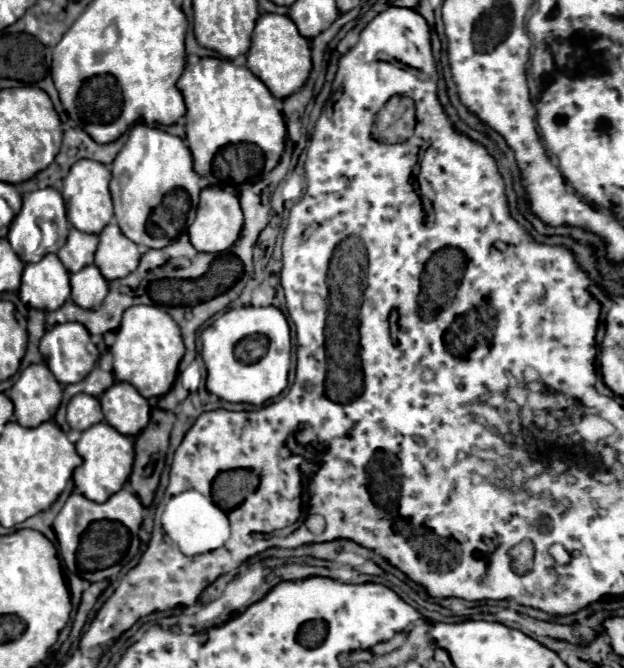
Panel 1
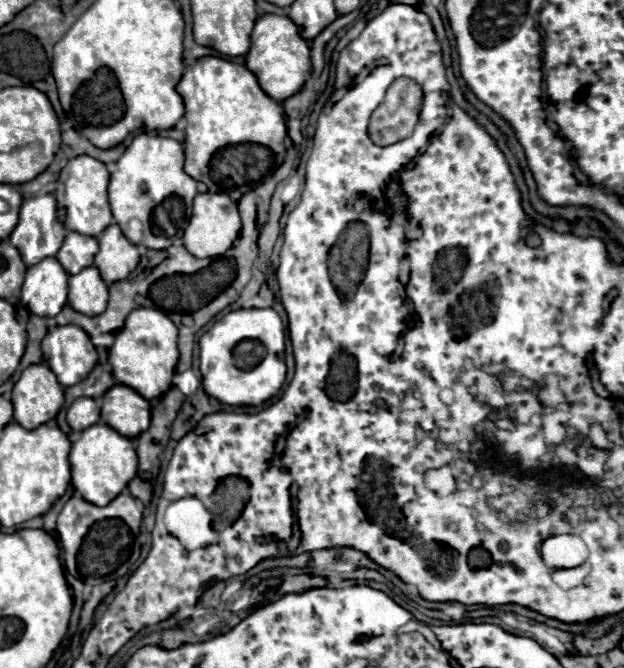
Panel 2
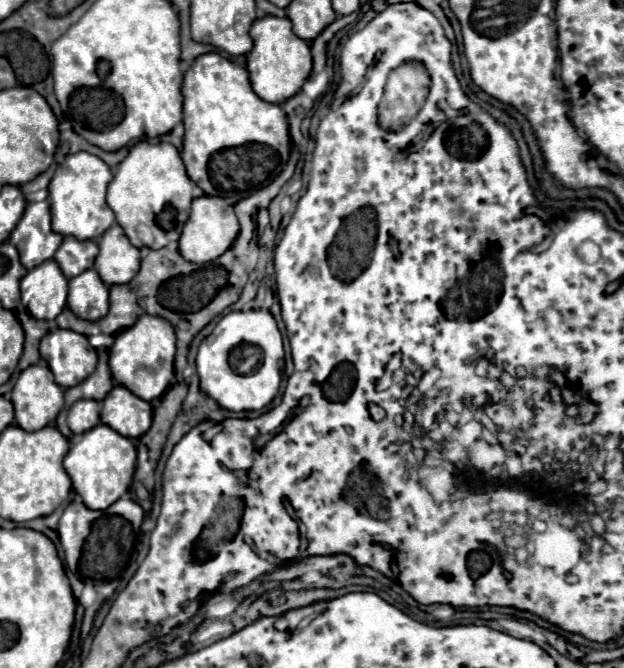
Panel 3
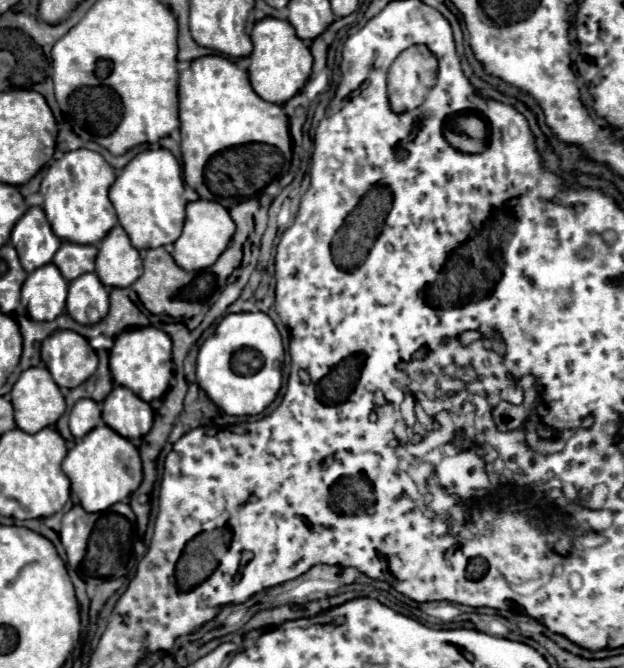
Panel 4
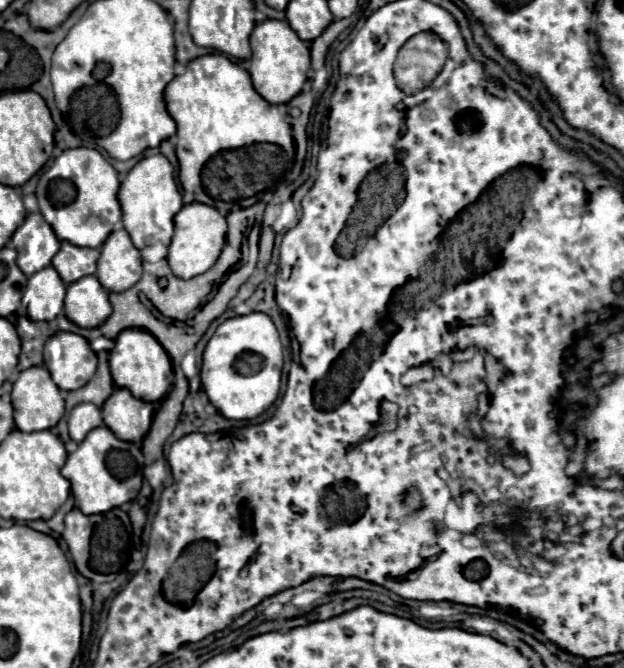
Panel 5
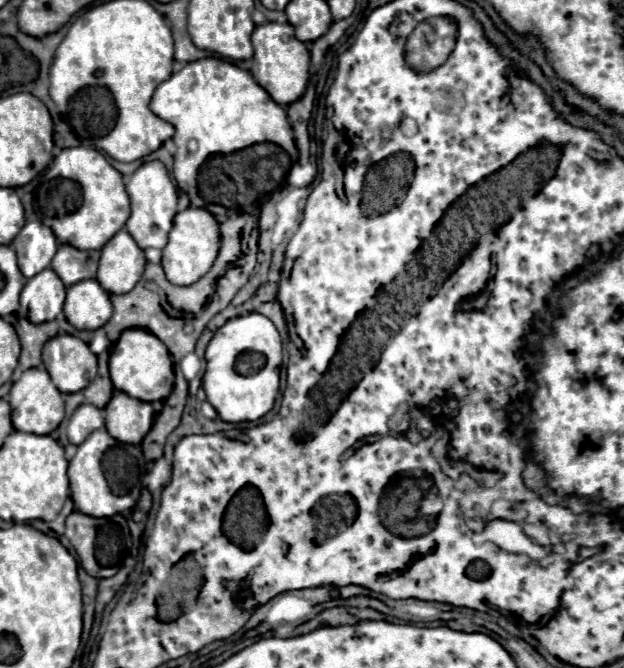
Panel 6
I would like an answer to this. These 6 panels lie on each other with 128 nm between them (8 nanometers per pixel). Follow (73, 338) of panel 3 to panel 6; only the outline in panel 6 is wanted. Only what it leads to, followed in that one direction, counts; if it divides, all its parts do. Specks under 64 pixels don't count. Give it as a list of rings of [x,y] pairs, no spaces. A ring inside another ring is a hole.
[[[58,334],[48,340],[42,358],[54,386],[64,394],[86,388],[97,375],[97,356],[90,352],[86,342],[70,334]]]

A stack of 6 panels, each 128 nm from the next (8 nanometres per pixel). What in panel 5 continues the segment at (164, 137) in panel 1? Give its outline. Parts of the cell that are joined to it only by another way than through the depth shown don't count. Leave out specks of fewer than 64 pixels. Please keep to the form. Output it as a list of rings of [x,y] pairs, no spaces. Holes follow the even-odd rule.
[[[162,154],[142,158],[124,176],[118,200],[122,206],[124,228],[132,236],[136,248],[141,250],[142,266],[144,262],[156,263],[166,259],[168,246],[174,234],[174,216],[182,208],[182,196],[180,196],[172,164]]]

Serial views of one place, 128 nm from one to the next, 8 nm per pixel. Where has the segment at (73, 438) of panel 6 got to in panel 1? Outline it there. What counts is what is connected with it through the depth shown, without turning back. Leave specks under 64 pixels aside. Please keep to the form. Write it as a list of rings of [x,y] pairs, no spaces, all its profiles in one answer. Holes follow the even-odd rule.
[[[76,394],[68,404],[66,420],[70,428],[78,432],[90,428],[92,424],[102,422],[102,410],[100,410],[98,398],[88,396],[88,394]]]

